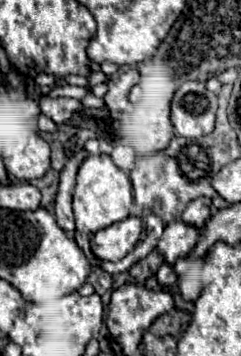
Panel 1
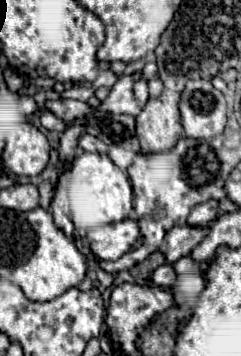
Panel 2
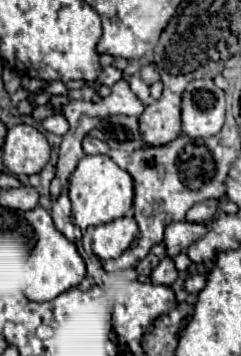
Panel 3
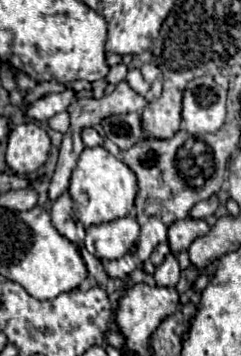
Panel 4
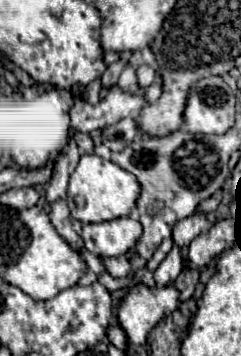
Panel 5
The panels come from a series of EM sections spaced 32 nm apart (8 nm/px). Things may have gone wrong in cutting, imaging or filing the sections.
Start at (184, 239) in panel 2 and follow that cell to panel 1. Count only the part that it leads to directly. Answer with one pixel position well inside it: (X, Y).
(178, 239)

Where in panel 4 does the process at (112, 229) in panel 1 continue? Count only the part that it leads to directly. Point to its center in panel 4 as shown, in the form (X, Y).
(110, 242)

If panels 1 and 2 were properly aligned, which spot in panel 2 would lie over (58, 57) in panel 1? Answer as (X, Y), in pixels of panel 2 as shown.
(62, 61)

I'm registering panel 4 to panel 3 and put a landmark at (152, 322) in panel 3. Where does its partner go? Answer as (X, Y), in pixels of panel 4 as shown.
(158, 325)

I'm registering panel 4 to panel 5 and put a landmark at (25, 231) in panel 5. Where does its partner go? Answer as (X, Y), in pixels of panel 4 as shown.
(26, 232)

